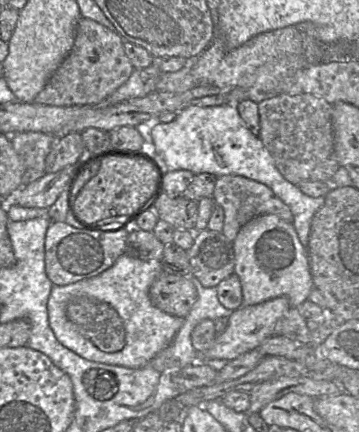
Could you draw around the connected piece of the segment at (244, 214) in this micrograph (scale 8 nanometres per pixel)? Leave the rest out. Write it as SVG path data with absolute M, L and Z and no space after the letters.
M219 176L211 197L224 210L224 224L221 232L230 241L236 238L246 223L257 216L273 214L286 222L293 222L290 208L269 187L243 176Z

